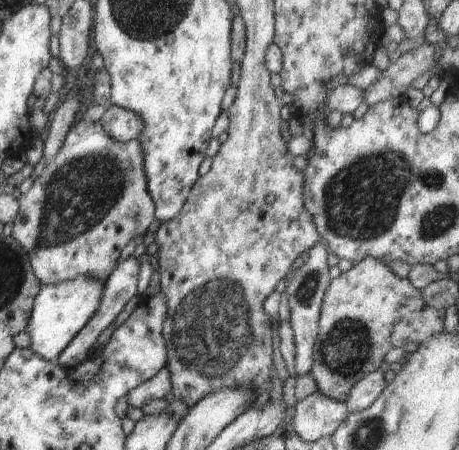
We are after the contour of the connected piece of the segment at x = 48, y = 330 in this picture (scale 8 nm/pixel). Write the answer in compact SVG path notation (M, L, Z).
M72 278L54 286L41 286L34 299L26 330L32 352L48 362L56 361L80 330L94 318L94 314L99 312L104 288L106 280L102 282L96 278Z

